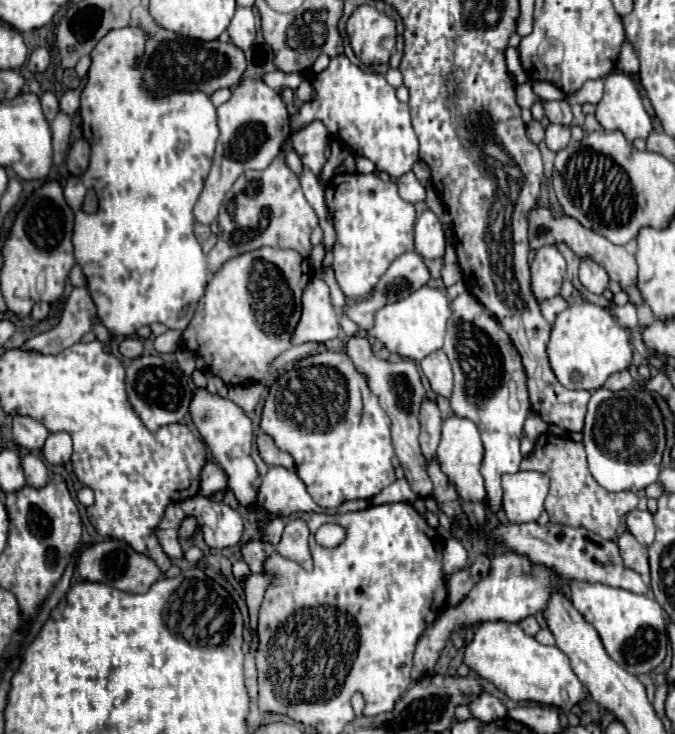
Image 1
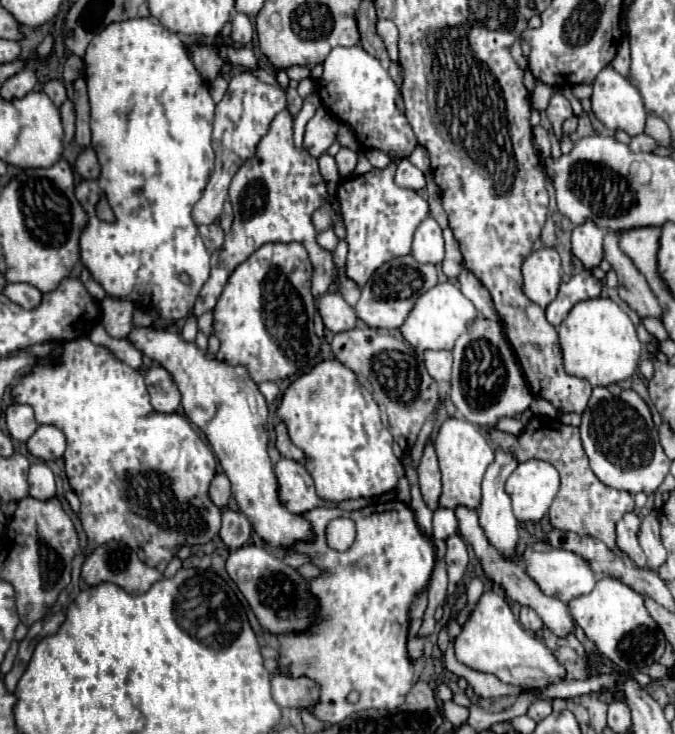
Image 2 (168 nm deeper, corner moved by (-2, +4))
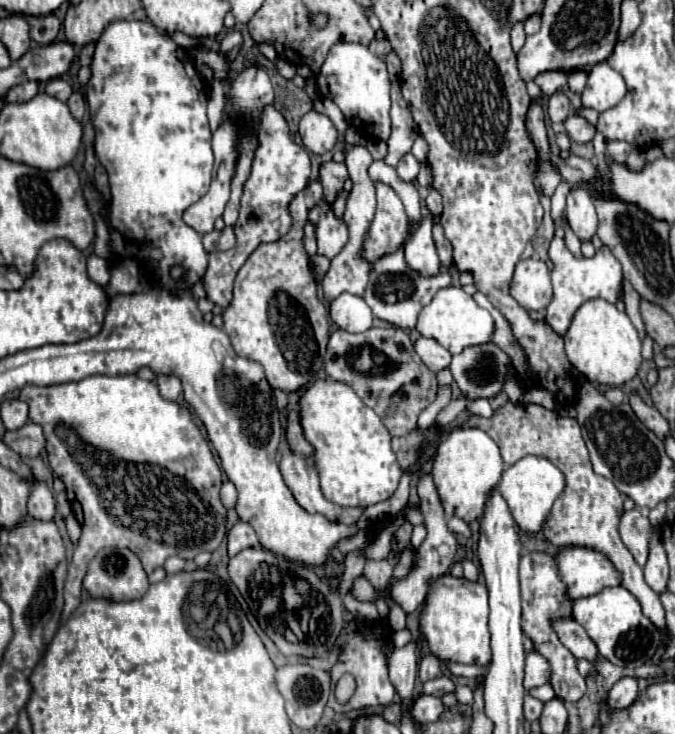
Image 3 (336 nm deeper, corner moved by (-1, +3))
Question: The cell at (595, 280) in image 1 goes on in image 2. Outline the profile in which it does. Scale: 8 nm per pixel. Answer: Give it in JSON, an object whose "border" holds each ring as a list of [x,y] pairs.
{"border":[[[587,222],[573,230],[571,242],[573,242],[573,254],[583,262],[585,270],[593,270],[603,260],[603,236],[605,232],[601,228],[595,228],[595,224]]]}

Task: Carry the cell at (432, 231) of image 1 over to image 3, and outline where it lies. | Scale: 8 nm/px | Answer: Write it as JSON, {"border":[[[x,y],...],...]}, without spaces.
{"border":[[[421,200],[420,207],[421,223],[418,231],[404,247],[404,259],[412,271],[418,271],[420,275],[430,277],[440,273],[440,259],[438,259],[432,236],[433,215],[427,209],[424,200]]]}

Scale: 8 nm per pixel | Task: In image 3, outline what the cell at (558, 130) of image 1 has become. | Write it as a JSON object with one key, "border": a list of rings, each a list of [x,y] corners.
{"border":[[[570,115],[566,119],[566,131],[568,131],[568,137],[576,143],[590,143],[596,135],[596,127],[578,115]]]}

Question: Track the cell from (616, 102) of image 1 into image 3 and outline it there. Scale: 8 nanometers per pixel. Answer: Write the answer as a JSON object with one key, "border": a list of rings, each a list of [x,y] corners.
{"border":[[[598,63],[588,71],[588,81],[582,91],[582,105],[598,113],[612,109],[626,95],[626,83],[622,75],[610,69],[606,63]]]}

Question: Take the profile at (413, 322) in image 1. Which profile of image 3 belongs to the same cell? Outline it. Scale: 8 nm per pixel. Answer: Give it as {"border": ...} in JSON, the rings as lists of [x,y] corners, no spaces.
{"border":[[[446,287],[436,293],[436,297],[430,305],[426,305],[426,309],[422,309],[416,329],[424,337],[434,337],[450,353],[460,353],[466,347],[490,343],[494,335],[494,319],[474,301],[472,295],[464,293],[462,287]]]}

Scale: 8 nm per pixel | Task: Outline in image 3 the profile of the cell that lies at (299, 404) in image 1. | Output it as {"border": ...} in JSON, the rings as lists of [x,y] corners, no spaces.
{"border":[[[316,381],[300,399],[300,417],[306,439],[314,445],[314,463],[322,493],[344,507],[370,507],[392,497],[402,477],[390,447],[390,433],[380,417],[344,383]]]}

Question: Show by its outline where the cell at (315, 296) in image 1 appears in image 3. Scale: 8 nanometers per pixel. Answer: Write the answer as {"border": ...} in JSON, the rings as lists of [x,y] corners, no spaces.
{"border":[[[342,293],[330,303],[330,317],[340,329],[348,329],[350,333],[364,333],[374,321],[366,301],[350,293]]]}

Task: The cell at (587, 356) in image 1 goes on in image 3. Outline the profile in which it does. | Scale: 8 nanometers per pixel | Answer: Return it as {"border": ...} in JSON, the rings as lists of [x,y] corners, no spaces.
{"border":[[[590,299],[586,301],[574,315],[570,329],[564,335],[564,349],[566,349],[566,357],[568,361],[588,379],[594,383],[602,383],[602,385],[622,385],[626,381],[630,381],[632,377],[636,377],[638,367],[642,363],[642,341],[638,337],[636,327],[632,325],[632,321],[628,319],[628,315],[624,311],[618,311],[616,305],[604,301],[604,299]]]}

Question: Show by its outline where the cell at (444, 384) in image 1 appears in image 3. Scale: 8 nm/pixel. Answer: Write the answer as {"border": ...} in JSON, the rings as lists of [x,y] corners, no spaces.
{"border":[[[418,337],[414,341],[414,349],[420,355],[420,359],[426,363],[426,367],[434,373],[438,373],[440,369],[450,365],[450,351],[444,349],[436,339],[428,339],[428,337]]]}

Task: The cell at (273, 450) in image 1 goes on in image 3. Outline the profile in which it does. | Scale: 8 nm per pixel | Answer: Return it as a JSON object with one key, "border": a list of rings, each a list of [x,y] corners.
{"border":[[[290,411],[288,413],[288,429],[286,429],[286,439],[288,445],[294,453],[310,457],[314,453],[314,447],[306,441],[304,433],[302,433],[302,425],[300,425],[300,413],[298,411]]]}

